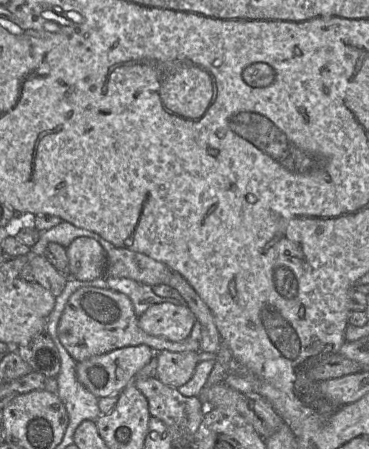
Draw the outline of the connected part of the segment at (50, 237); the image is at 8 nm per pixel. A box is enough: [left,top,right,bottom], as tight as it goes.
[30,221,117,256]

